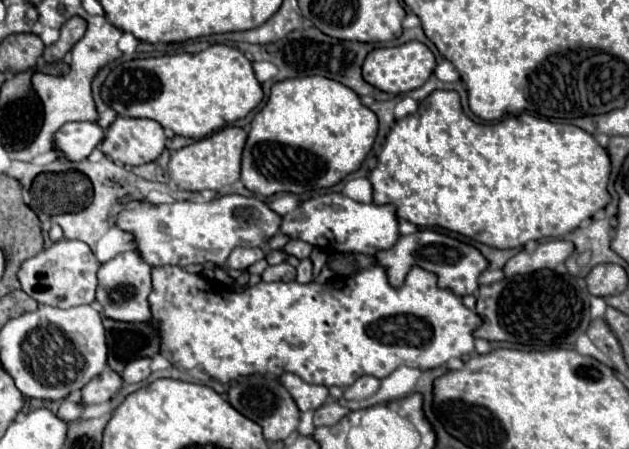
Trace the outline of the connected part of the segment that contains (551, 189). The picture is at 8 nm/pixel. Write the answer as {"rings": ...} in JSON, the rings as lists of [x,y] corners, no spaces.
{"rings":[[[435,90],[431,92],[423,102],[421,108],[395,122],[391,128],[385,146],[377,158],[377,166],[371,170],[369,180],[373,186],[373,202],[375,204],[393,204],[397,208],[397,216],[403,220],[413,222],[419,228],[443,228],[461,236],[467,236],[471,240],[477,240],[481,244],[487,244],[491,248],[519,248],[525,246],[529,240],[541,240],[541,238],[561,238],[567,232],[575,230],[583,220],[591,218],[599,208],[605,208],[605,204],[611,200],[607,192],[607,180],[611,172],[611,162],[609,154],[605,148],[601,148],[591,134],[585,130],[571,126],[571,124],[555,124],[549,120],[535,118],[531,114],[521,114],[521,116],[509,116],[501,122],[495,124],[477,124],[471,118],[465,116],[461,108],[459,94],[455,90]]]}

